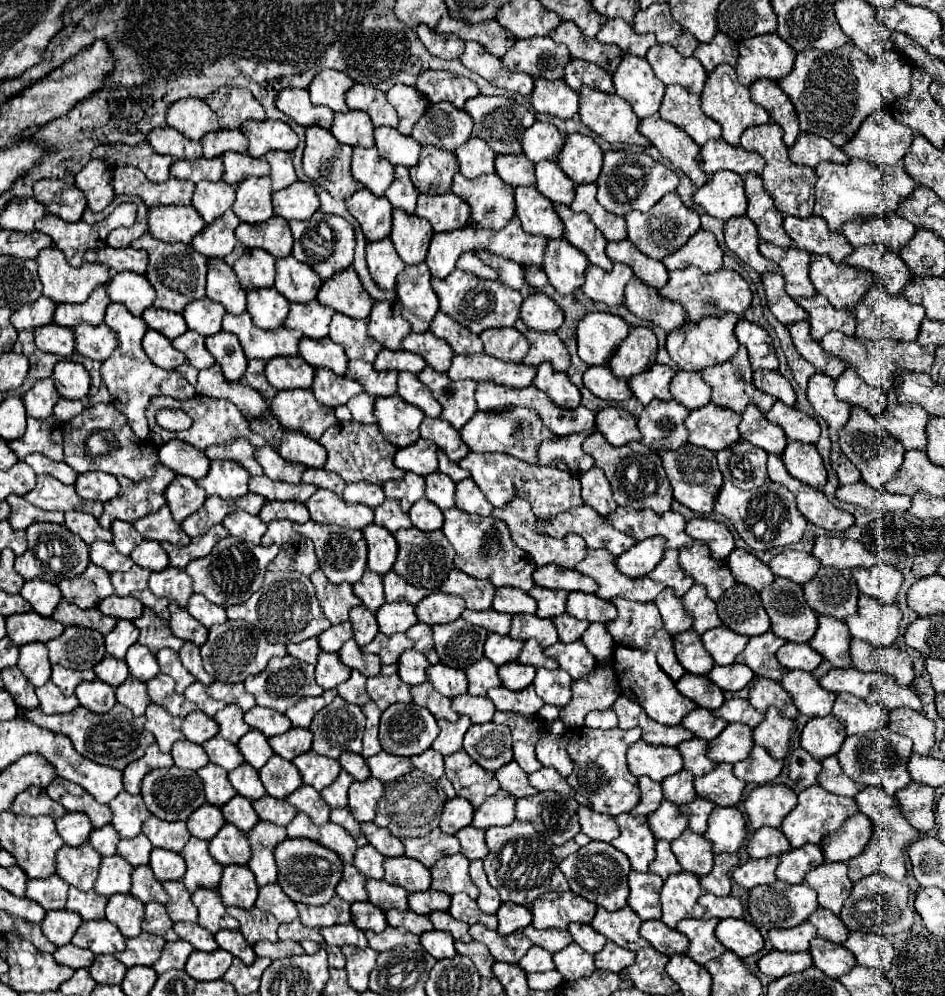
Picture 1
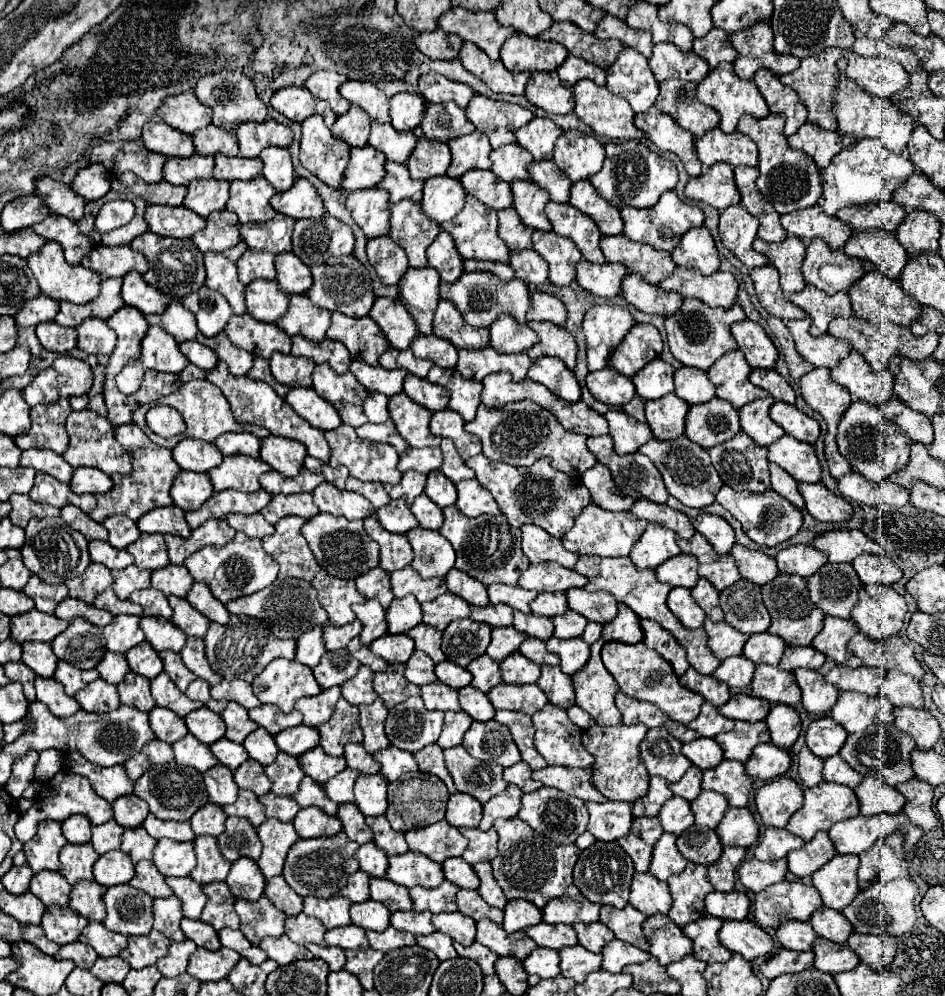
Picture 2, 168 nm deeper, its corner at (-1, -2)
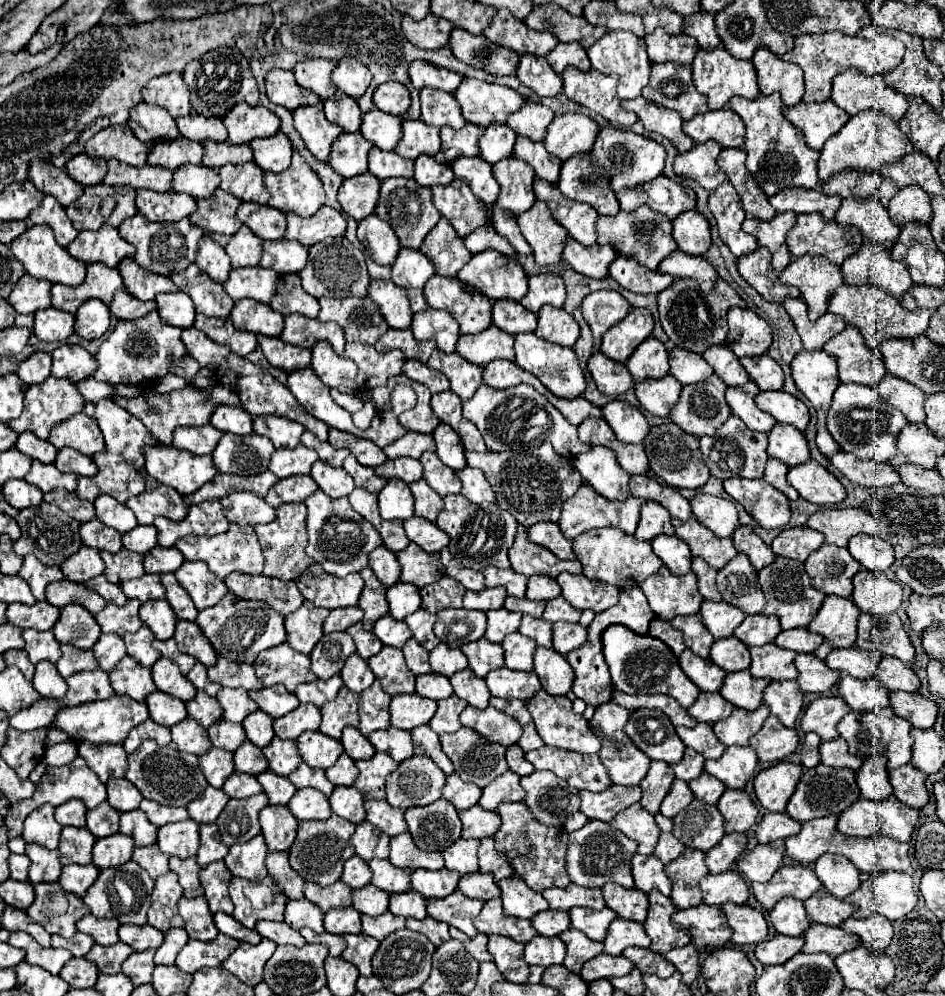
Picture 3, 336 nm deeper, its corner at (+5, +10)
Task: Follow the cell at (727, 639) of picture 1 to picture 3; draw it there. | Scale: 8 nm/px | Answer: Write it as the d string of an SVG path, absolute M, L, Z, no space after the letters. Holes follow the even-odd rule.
M704 600L702 604L702 622L708 628L708 632L718 638L728 638L734 634L734 630L742 624L746 614L742 614L738 608L726 602L710 602Z

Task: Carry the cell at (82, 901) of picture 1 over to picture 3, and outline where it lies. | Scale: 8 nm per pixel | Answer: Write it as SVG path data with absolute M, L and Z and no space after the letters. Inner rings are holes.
M66 864L62 868L62 876L60 876L60 884L64 890L74 892L78 896L84 896L84 892L94 884L94 880L98 878L98 866L94 864Z

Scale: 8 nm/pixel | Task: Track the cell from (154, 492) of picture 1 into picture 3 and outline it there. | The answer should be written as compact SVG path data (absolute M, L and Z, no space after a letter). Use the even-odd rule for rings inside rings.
M104 398L96 402L96 414L94 418L98 420L98 426L104 434L106 440L106 448L104 452L98 452L98 456L92 456L92 460L98 466L98 474L92 478L82 478L78 476L78 486L76 486L76 494L82 500L94 502L98 494L108 494L112 498L116 498L118 502L126 502L128 498L144 492L144 478L146 478L146 468L144 468L144 458L142 458L142 448L146 444L160 444L156 442L150 432L146 432L146 428L134 418L130 416L130 412L126 412L124 408L118 408L118 404L112 398Z

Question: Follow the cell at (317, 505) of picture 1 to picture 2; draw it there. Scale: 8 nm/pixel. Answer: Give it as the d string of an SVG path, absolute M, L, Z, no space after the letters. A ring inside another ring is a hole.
M322 482L314 492L314 504L332 516L344 516L348 520L364 520L368 518L374 508L372 504L360 496L358 492L348 492L348 490L338 490L336 486Z

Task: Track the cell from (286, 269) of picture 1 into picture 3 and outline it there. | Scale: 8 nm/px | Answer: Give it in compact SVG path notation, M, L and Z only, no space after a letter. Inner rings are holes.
M274 240L274 242L264 242L264 252L260 266L262 268L272 268L278 274L298 274L306 266L308 250L298 244L296 240Z

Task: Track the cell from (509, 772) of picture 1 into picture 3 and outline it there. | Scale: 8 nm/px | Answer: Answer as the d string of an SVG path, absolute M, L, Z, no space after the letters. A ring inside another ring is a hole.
M518 744L508 746L506 760L508 760L510 770L516 772L516 774L520 774L520 776L530 776L534 772L534 766L524 758L524 752L522 752L522 748Z

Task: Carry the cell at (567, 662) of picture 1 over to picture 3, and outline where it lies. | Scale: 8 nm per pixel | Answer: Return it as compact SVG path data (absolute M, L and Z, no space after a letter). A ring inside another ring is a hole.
M556 622L554 624L554 650L560 654L568 654L572 650L582 648L588 640L588 630L580 624L568 624L568 622Z

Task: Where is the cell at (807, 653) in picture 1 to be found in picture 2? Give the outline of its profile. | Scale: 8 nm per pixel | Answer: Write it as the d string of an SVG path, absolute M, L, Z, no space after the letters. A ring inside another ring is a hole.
M788 646L780 660L780 668L788 670L788 672L794 672L798 668L818 670L824 664L824 660L826 660L826 656L820 654L818 650L814 650L812 646Z

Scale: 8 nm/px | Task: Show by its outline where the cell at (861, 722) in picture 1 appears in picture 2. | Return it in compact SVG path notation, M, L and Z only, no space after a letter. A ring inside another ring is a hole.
M840 692L830 716L850 734L862 732L870 724L892 724L892 704L882 696L864 696L860 692Z

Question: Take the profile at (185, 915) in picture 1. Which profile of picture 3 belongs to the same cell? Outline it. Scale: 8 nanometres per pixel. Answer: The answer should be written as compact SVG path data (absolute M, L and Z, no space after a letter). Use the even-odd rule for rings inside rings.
M172 856L170 858L170 870L178 874L186 898L196 898L196 896L204 894L204 888L202 888L200 880L198 880L198 872L202 868L200 868L200 864L196 862L194 856L192 858L184 858L184 860Z

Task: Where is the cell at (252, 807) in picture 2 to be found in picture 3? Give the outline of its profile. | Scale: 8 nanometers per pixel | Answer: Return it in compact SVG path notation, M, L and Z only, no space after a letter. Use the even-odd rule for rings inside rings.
M232 772L232 774L228 776L228 780L224 782L222 790L224 790L230 798L250 798L250 796L254 796L254 794L260 794L260 792L262 792L262 786L258 784L256 776Z

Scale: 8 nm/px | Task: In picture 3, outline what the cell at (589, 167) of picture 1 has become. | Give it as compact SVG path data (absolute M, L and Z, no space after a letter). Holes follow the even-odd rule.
M560 114L546 130L544 146L562 162L578 152L590 152L600 126L586 114Z

